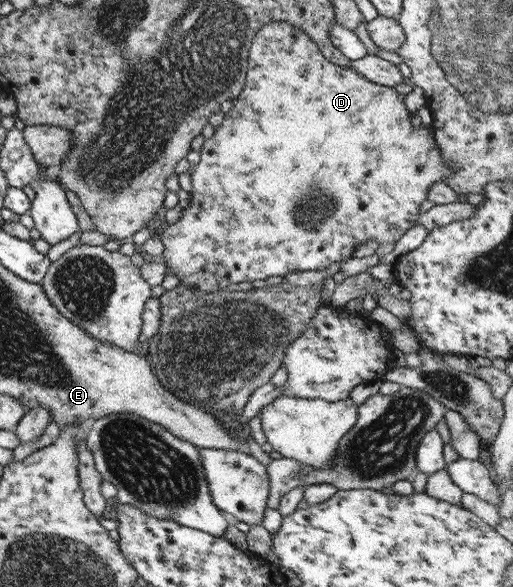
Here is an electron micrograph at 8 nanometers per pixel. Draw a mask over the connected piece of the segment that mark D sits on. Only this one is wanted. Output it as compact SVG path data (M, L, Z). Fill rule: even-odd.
M277 21L260 28L251 43L248 53L248 71L246 86L235 100L232 110L225 115L223 125L216 128L211 139L204 141L199 151L201 161L191 174L192 195L190 202L183 209L183 215L159 234L164 251L160 257L172 267L174 275L184 287L196 288L197 291L212 293L224 290L232 283L250 283L267 277L283 277L294 271L322 271L330 268L332 263L347 261L355 248L367 241L376 241L380 246L398 244L398 239L406 231L415 227L420 215L420 205L428 199L428 191L436 183L445 183L455 173L453 165L447 165L445 157L436 144L432 127L414 128L411 113L406 109L405 96L396 89L377 85L364 79L356 69L342 67L328 61L318 50L312 36L300 31L298 26L286 21Z

